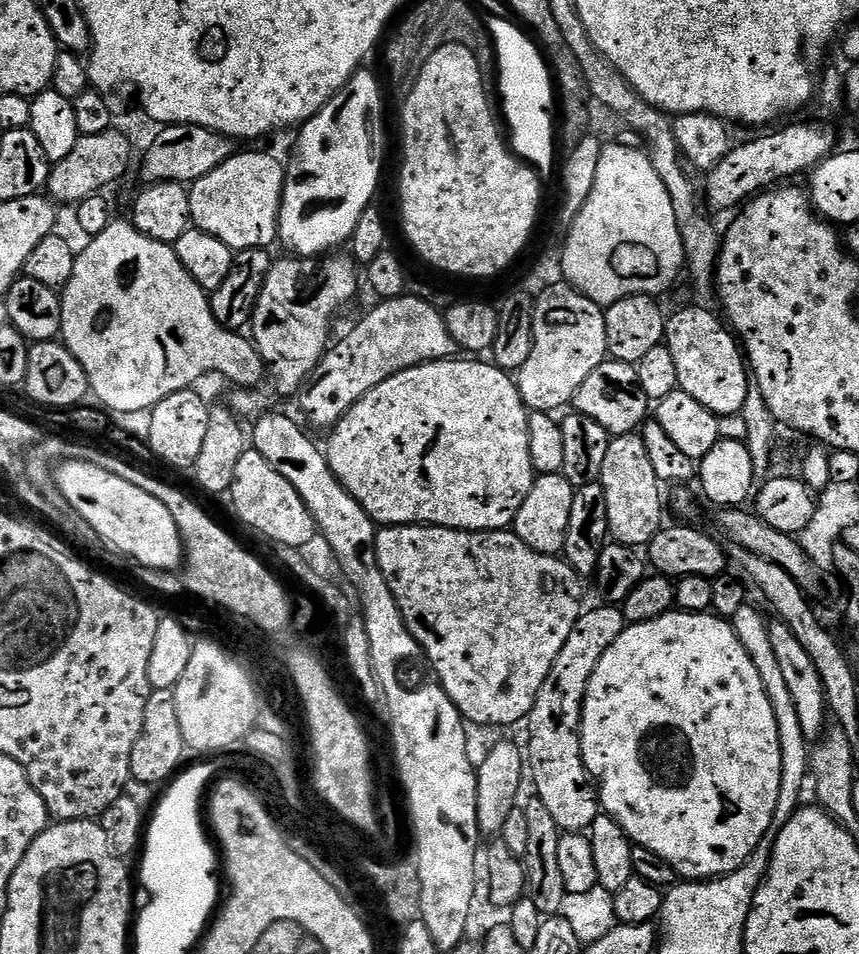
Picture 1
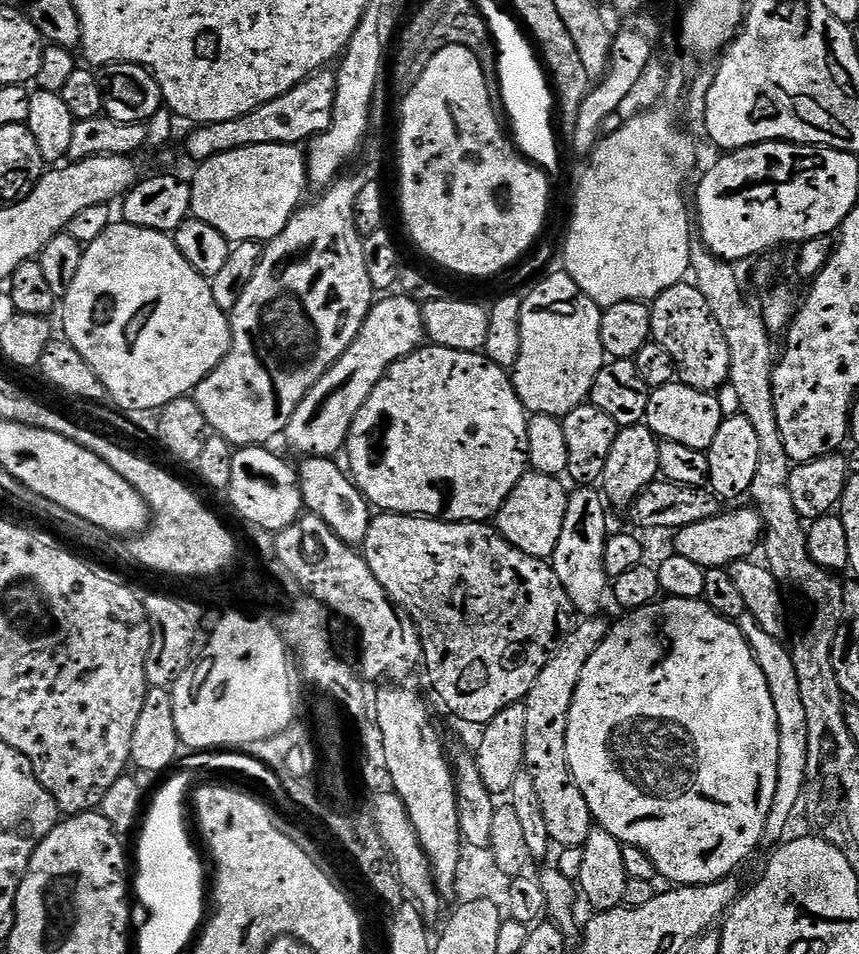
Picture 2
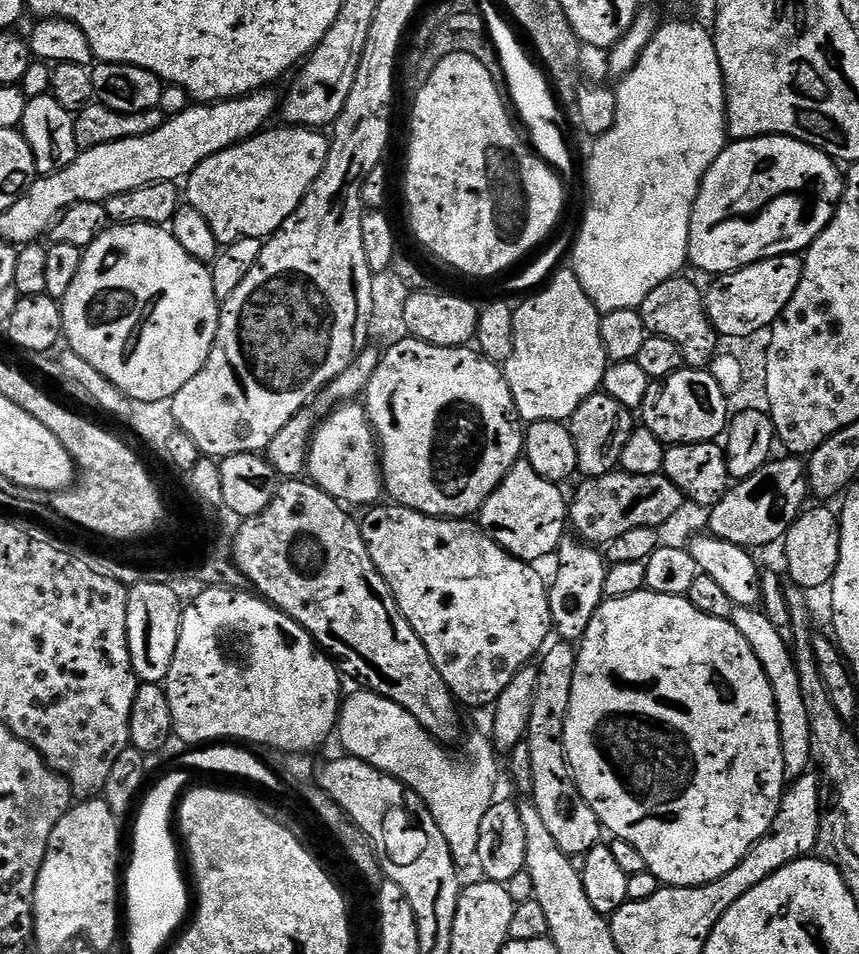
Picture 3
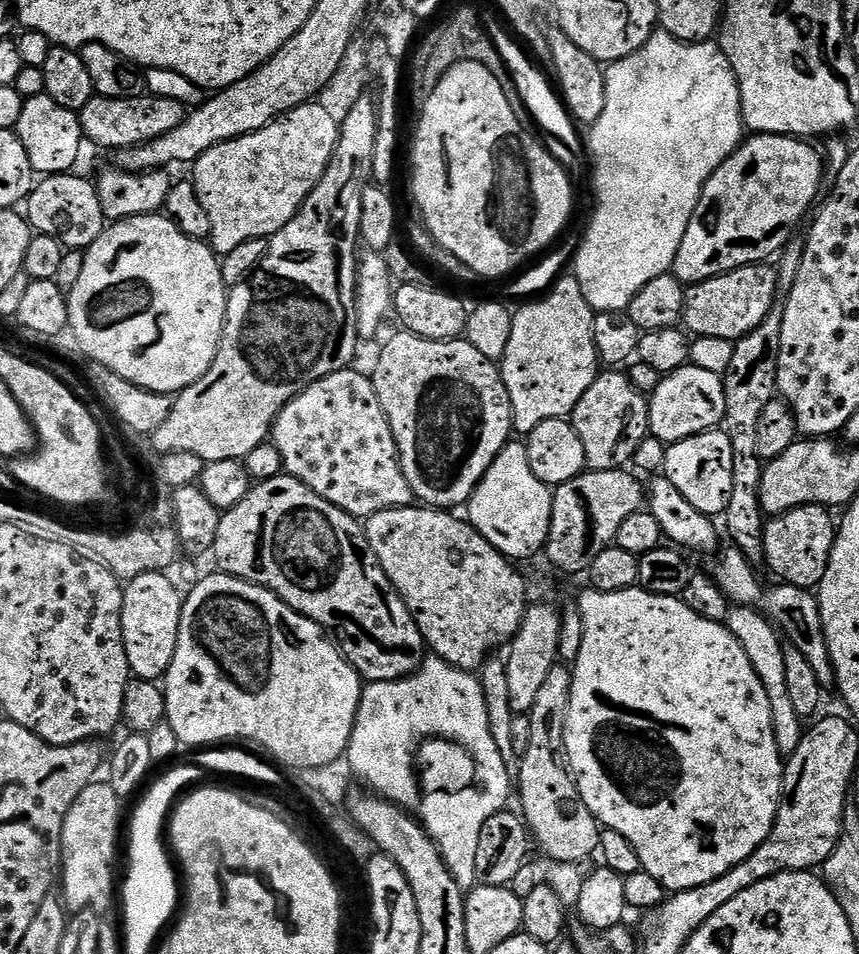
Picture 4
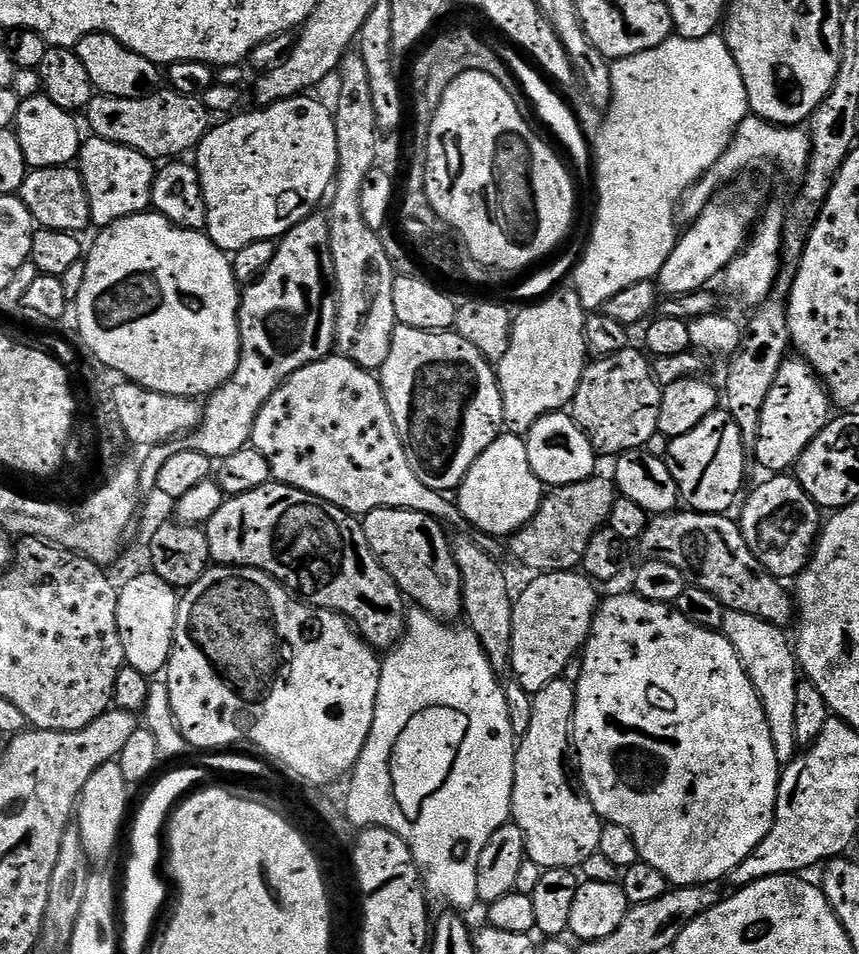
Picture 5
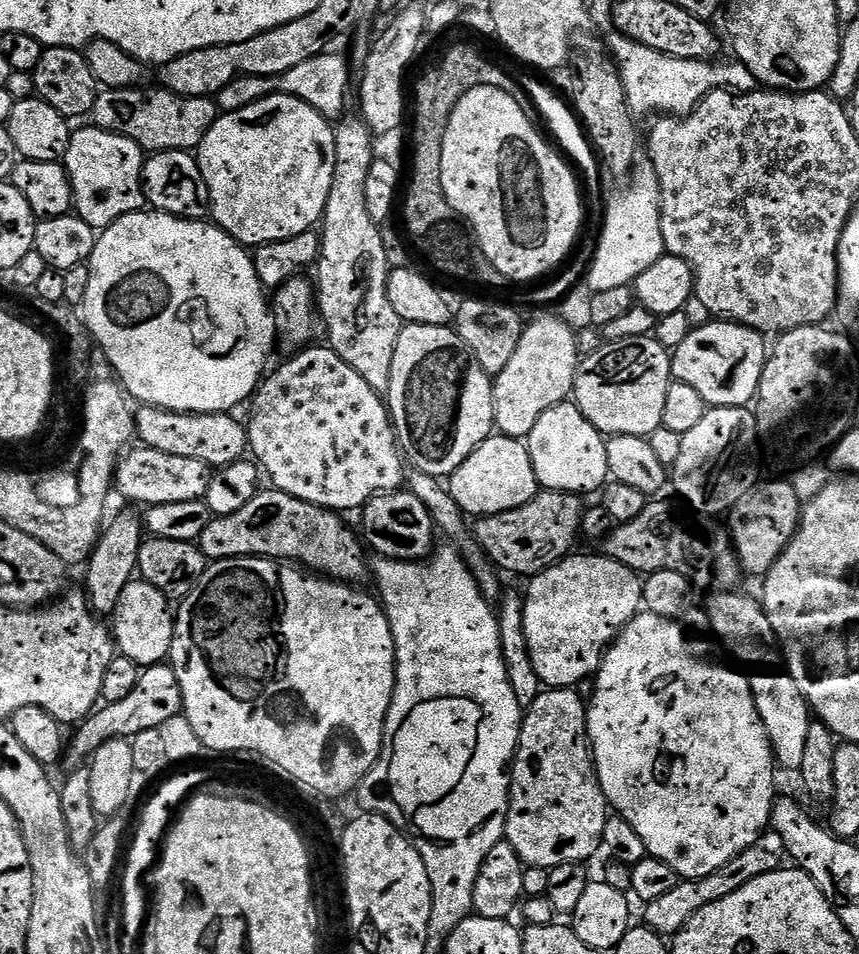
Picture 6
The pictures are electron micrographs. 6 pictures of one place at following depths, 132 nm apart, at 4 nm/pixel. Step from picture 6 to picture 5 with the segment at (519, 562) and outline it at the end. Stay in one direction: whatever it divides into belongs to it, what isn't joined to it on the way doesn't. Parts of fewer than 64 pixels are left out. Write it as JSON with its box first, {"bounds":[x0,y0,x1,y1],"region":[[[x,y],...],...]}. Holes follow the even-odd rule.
{"bounds":[511,474,617,574],"region":[[[600,474],[593,475],[591,480],[552,488],[531,524],[511,537],[511,559],[533,568],[531,571],[536,574],[579,569],[584,563],[586,546],[590,546],[594,533],[607,525],[617,498],[615,483],[611,479],[603,480]]]}

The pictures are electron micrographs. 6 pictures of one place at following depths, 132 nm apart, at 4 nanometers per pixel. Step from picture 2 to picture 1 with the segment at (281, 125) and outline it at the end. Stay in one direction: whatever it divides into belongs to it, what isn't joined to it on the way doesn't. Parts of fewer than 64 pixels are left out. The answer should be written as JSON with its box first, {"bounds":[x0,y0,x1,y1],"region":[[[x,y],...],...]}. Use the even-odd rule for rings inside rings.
{"bounds":[144,124,238,184],"region":[[[170,124],[159,129],[156,141],[144,156],[144,176],[148,184],[160,184],[164,180],[177,180],[179,184],[201,180],[210,170],[222,166],[238,151],[237,141],[197,124]]]}

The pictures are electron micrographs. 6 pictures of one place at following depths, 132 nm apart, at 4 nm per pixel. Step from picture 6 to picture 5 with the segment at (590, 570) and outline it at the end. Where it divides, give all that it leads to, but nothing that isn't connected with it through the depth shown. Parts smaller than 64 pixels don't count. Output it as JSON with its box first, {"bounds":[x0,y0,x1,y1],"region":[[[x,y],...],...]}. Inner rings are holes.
{"bounds":[511,570,602,694],"region":[[[580,570],[546,572],[531,578],[514,600],[511,673],[522,690],[535,694],[542,686],[561,679],[570,658],[583,649],[602,596],[596,593],[597,585]]]}

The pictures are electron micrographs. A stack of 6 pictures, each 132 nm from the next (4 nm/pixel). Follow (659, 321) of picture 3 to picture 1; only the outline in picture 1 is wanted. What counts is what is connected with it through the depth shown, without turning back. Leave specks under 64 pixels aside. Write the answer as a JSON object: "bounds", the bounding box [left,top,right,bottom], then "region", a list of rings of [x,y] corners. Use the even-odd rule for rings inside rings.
{"bounds":[664,308,750,418],"region":[[[708,308],[678,309],[673,316],[671,313],[667,317],[664,325],[664,343],[667,344],[670,355],[674,357],[674,366],[678,370],[679,391],[690,394],[694,402],[702,402],[706,410],[710,410],[719,418],[743,413],[744,400],[748,397],[750,387],[750,369],[737,337],[730,331],[729,325],[717,316]]]}

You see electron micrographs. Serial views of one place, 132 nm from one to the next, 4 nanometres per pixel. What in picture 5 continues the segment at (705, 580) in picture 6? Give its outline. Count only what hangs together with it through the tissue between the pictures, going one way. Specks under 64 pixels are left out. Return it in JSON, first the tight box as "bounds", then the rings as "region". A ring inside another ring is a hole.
{"bounds":[638,510,798,626],"region":[[[677,510],[668,512],[665,516],[652,516],[648,521],[646,530],[640,535],[638,547],[644,560],[661,560],[670,562],[687,578],[689,585],[693,588],[710,590],[718,602],[722,602],[729,612],[741,612],[742,614],[754,614],[766,622],[777,626],[788,626],[798,616],[798,608],[794,603],[794,596],[788,592],[783,583],[777,577],[772,576],[758,562],[758,558],[746,546],[746,538],[742,534],[739,523],[731,520],[731,515],[717,514],[715,512],[694,512],[691,510]]]}

